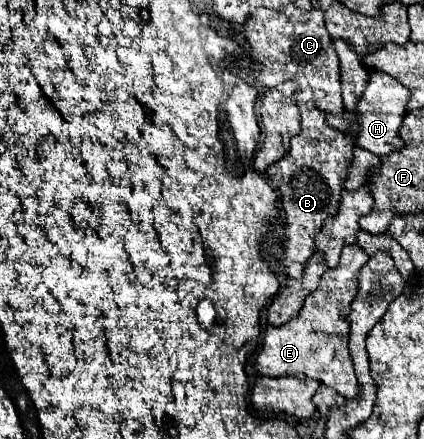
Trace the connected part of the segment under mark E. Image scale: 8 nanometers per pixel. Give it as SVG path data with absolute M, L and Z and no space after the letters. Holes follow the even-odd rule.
M358 244L344 246L338 266L322 274L318 290L306 298L298 316L278 328L266 326L260 350L256 354L256 372L260 376L304 374L324 386L334 388L344 398L354 398L358 394L358 380L348 354L348 314L352 298L358 290L356 276L366 260L368 254ZM310 338L316 338L316 341L310 344Z

